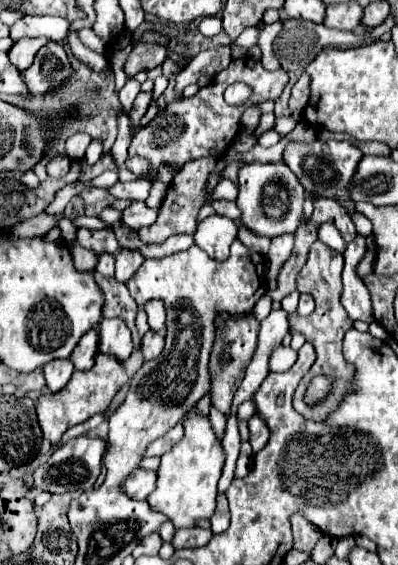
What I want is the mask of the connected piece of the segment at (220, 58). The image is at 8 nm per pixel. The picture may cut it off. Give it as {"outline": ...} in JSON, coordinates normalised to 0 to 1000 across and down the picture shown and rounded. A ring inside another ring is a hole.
{"outline":[[[550,83],[550,87],[520,87],[485,101],[485,108],[470,112],[470,119],[440,136],[440,165],[445,172],[460,172],[460,158],[480,147],[495,147],[495,136],[505,129],[545,133],[580,112],[580,87]]]}

